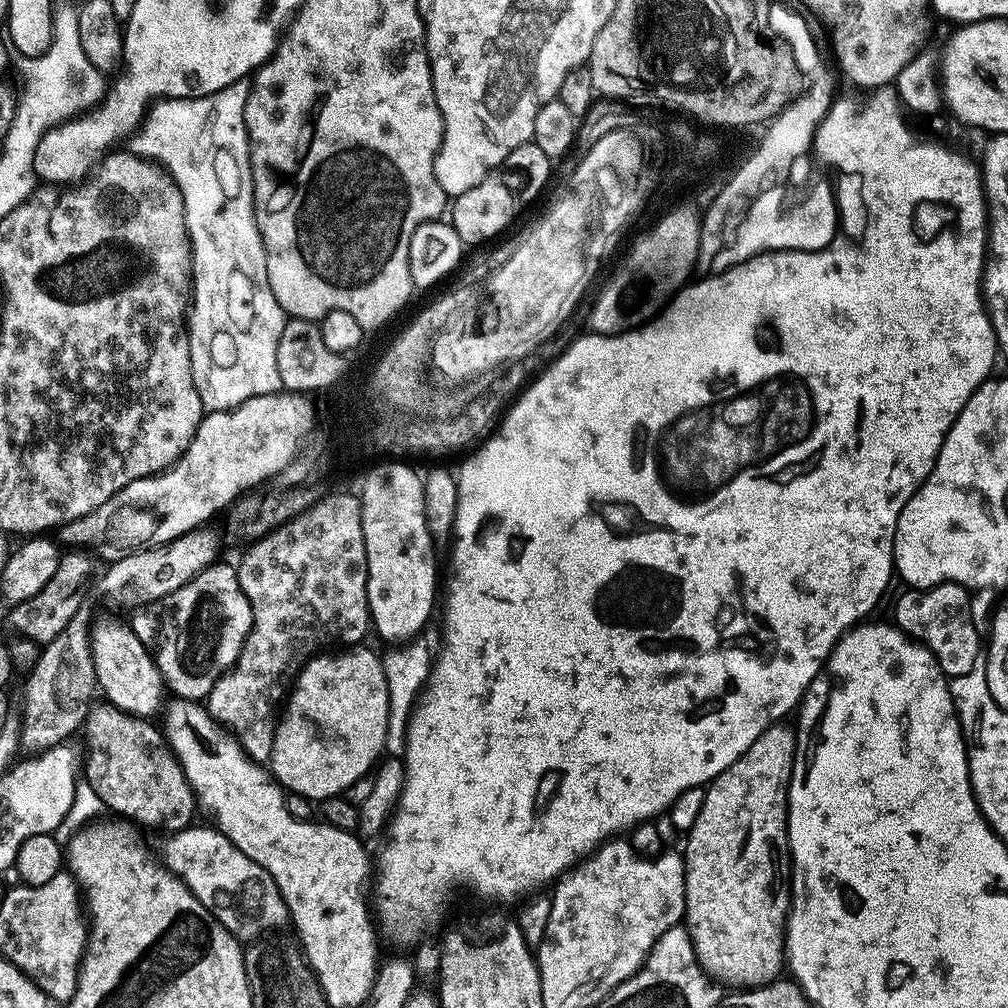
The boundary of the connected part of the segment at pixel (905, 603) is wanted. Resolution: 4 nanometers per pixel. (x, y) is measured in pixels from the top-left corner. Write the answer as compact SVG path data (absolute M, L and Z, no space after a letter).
M935 584L933 588L923 590L904 590L896 600L897 627L907 632L913 639L920 641L932 651L940 663L945 676L970 674L976 664L982 660L982 640L980 628L976 625L976 616L972 613L973 593L963 584Z

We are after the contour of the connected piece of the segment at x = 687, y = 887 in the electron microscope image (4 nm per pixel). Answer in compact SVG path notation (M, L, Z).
M777 722L770 725L746 750L746 754L732 763L722 774L718 774L711 784L707 785L702 802L702 810L698 810L698 818L694 826L687 829L688 841L684 844L682 859L684 862L684 911L686 913L686 927L692 945L696 951L696 961L709 977L721 980L732 988L751 990L762 988L765 984L773 983L781 975L780 967L786 964L786 929L790 917L792 904L792 884L794 888L794 869L792 866L792 849L788 847L788 788L792 785L792 771L796 761L796 730L788 722Z

